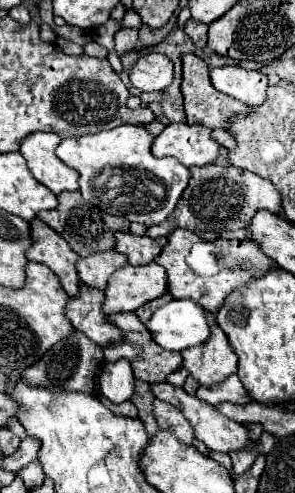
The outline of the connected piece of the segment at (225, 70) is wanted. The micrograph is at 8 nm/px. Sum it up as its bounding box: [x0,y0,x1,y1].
[210,65,268,105]

